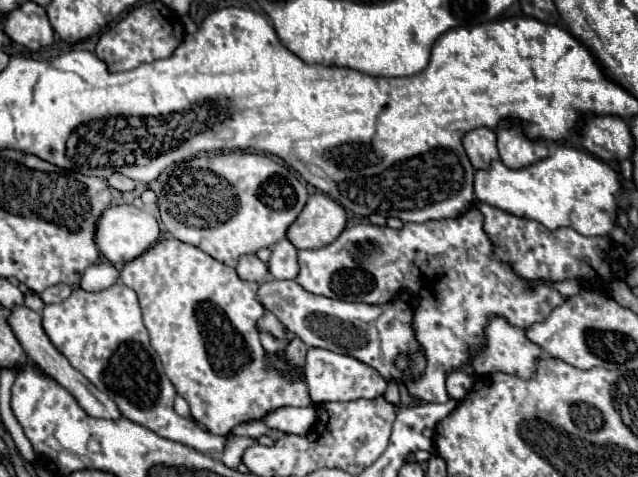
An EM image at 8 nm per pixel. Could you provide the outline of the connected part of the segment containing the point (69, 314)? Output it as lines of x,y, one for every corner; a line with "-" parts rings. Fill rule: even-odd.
119,282
101,292
73,288
73,294
67,300
47,304
41,318
43,330
53,346
75,370
105,392
123,416
151,428
159,436
179,440
181,444
187,444
203,454
221,454
225,450
227,436
215,436
203,430
193,418
183,418
173,410
173,398
177,392
171,380
167,380
157,352
149,344
149,336
141,320
141,308
131,288

